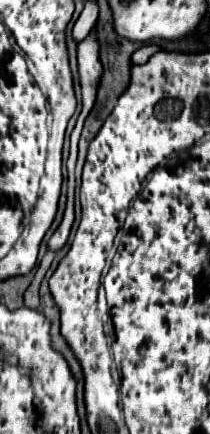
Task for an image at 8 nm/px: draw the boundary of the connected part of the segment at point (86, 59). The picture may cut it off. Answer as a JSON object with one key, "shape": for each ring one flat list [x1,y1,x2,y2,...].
{"shape":[[94,31,78,45,78,75,80,75,80,87,82,87,82,113,80,113,78,123,76,123,72,137,70,137,70,157,76,157,80,129,94,105,98,81,102,75,102,65,98,59,98,41,96,41]]}

